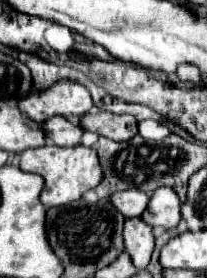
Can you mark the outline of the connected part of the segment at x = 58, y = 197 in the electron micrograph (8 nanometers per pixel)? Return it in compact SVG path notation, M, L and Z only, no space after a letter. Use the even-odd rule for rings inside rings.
M47 144L37 150L25 150L19 158L19 168L23 172L33 172L45 178L45 190L41 192L41 202L45 208L51 206L65 206L79 200L87 190L97 188L101 184L101 164L99 156L93 148L75 146L75 148L61 148Z

